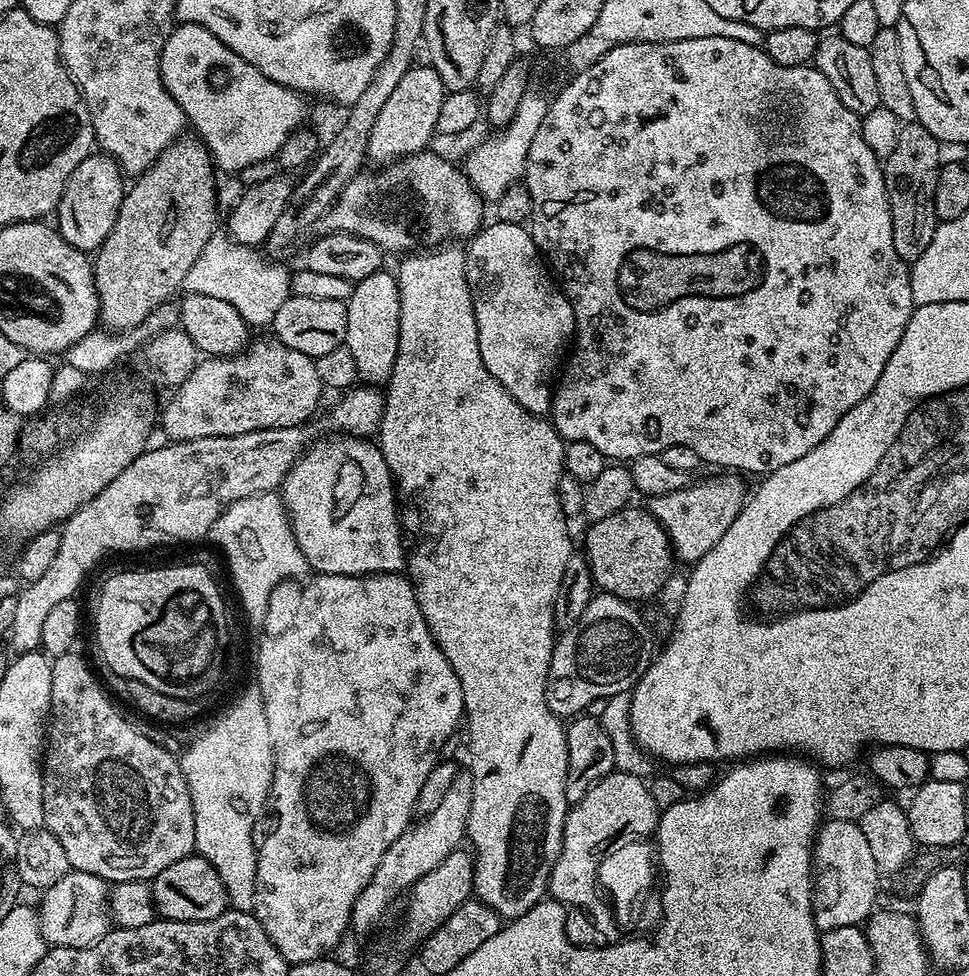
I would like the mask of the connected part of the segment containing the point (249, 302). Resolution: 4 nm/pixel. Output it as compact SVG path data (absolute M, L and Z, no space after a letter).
M213 234L210 242L202 246L202 254L198 254L194 266L186 270L183 291L210 294L210 298L222 298L222 302L230 302L230 306L234 306L234 310L242 314L249 326L271 325L282 302L288 300L292 277L289 269L284 269L283 263L273 262L263 255L260 257L256 252L259 251L255 247L237 244L227 235Z

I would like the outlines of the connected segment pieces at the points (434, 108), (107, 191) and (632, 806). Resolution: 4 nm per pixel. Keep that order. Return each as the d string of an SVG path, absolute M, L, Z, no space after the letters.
M413 66L406 74L402 74L398 87L382 105L382 111L374 121L374 130L370 130L367 159L371 163L373 160L373 165L383 166L401 160L403 156L425 151L431 145L428 143L432 136L437 135L438 110L442 110L445 95L442 80L431 66Z
M107 154L87 156L74 174L66 182L66 190L62 190L62 198L54 213L54 227L61 238L70 242L79 252L95 253L100 244L114 230L114 222L118 218L118 210L124 201L126 176L120 171L120 165Z
M614 770L606 778L590 786L590 790L586 790L583 798L568 809L568 817L564 823L564 849L552 867L551 895L565 906L577 904L578 907L585 908L593 926L608 942L619 941L622 936L622 933L616 929L618 916L613 905L605 899L595 883L580 884L576 892L568 892L567 886L564 885L564 868L568 872L576 872L579 868L599 869L598 853L607 849L613 842L621 838L648 838L644 836L651 837L655 833L656 826L660 822L661 809L656 808L656 800L652 797L651 790L644 784L645 781L639 776Z

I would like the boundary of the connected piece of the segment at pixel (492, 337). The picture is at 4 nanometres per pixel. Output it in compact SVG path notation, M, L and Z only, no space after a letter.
M501 220L485 223L467 241L464 265L478 326L478 350L482 350L482 362L486 370L490 370L490 374L494 374L494 378L498 378L498 382L506 386L508 393L523 408L530 410L535 416L544 416L552 407L553 380L562 364L560 348L567 349L576 335L574 310L570 302L558 287L553 273L546 267L531 231L523 224Z

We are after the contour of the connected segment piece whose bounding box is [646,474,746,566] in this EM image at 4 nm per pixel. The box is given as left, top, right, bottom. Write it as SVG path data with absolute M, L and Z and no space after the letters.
M716 474L709 480L689 483L687 488L674 490L674 494L658 494L647 501L647 511L666 530L677 561L685 560L688 566L701 560L730 530L730 522L738 518L746 503L745 477L740 474Z

